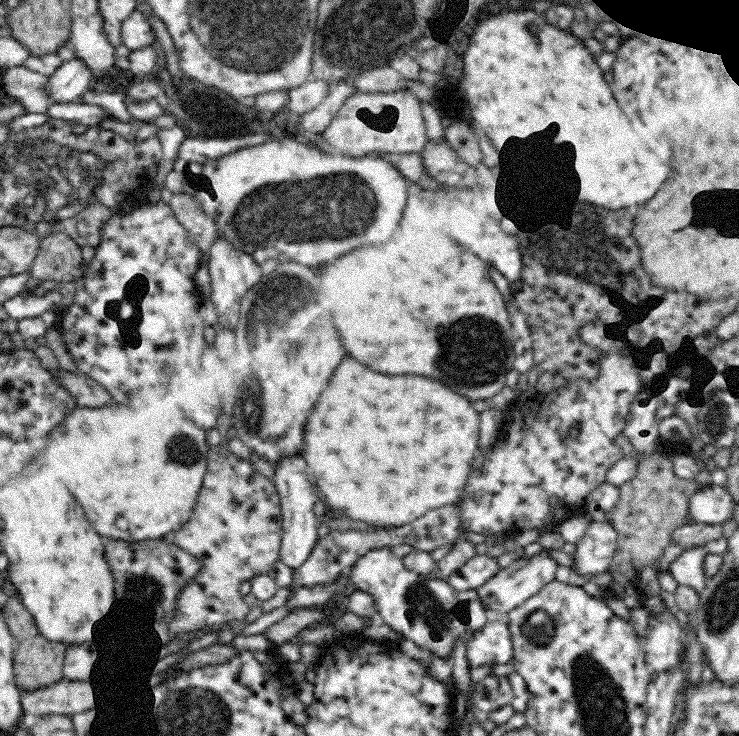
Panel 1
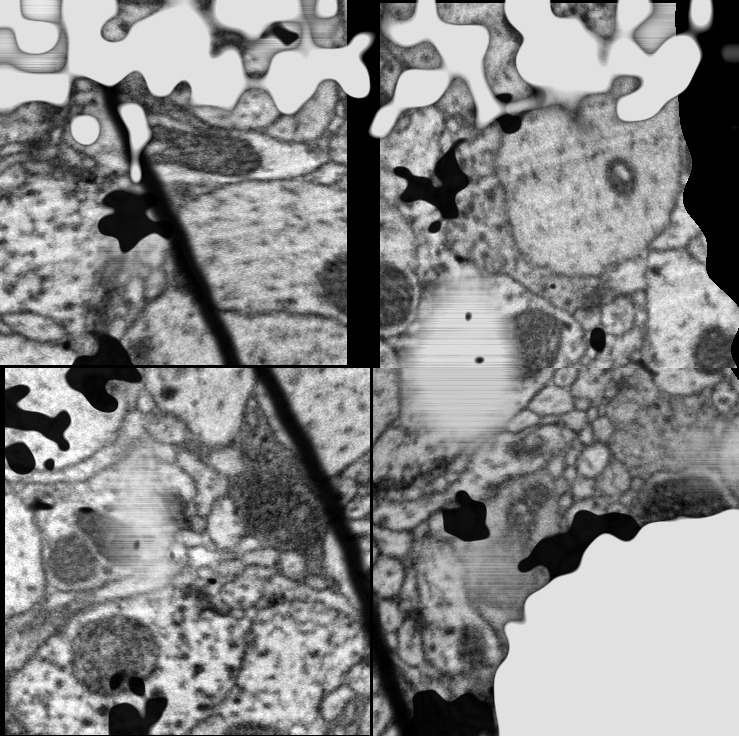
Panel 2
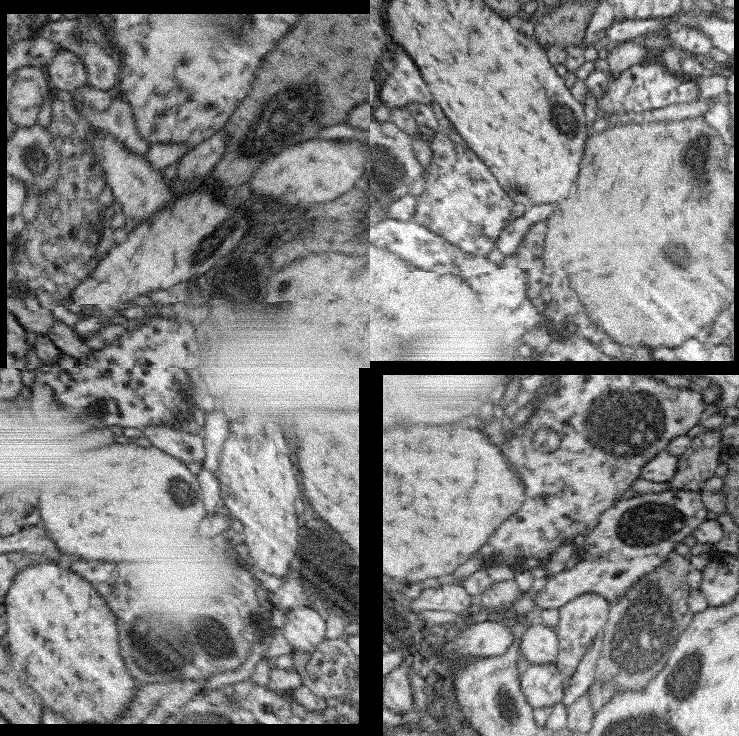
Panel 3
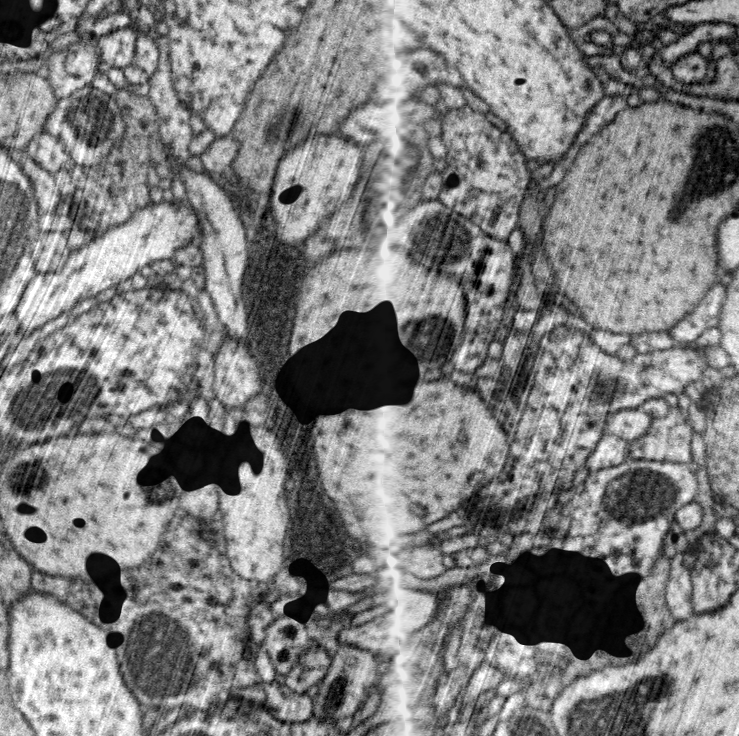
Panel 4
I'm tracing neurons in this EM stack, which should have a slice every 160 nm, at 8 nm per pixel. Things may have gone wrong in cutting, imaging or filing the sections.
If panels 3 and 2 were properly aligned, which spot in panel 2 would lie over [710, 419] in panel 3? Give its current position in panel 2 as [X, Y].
[611, 347]

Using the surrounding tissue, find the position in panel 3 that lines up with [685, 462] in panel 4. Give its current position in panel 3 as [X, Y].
[705, 493]

